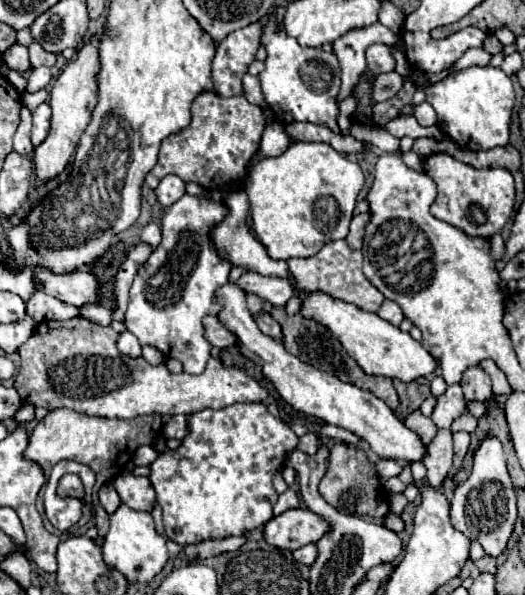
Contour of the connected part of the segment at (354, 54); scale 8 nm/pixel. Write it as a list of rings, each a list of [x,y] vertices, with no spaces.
[[[376,23],[374,27],[364,27],[362,31],[350,31],[350,35],[342,35],[342,39],[334,41],[334,53],[342,67],[342,87],[336,97],[338,103],[354,93],[360,75],[366,71],[366,59],[364,59],[366,47],[384,41],[394,41],[396,45],[398,35],[380,23]]]

